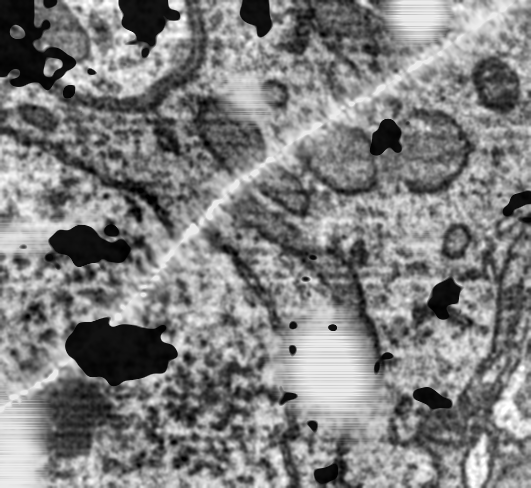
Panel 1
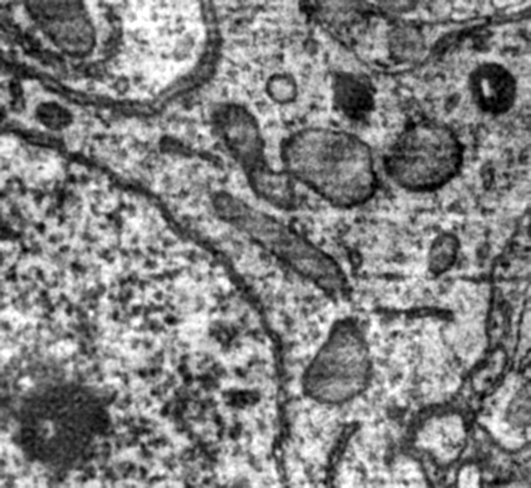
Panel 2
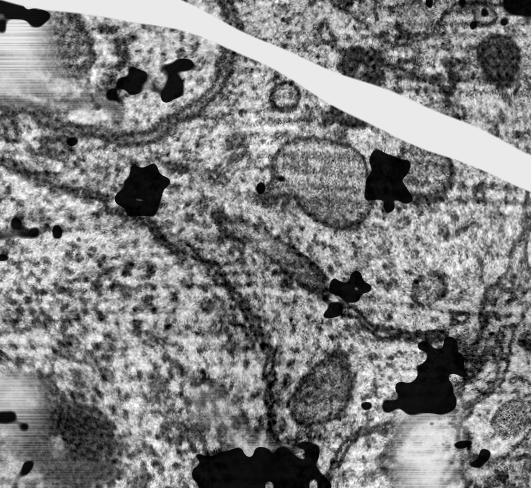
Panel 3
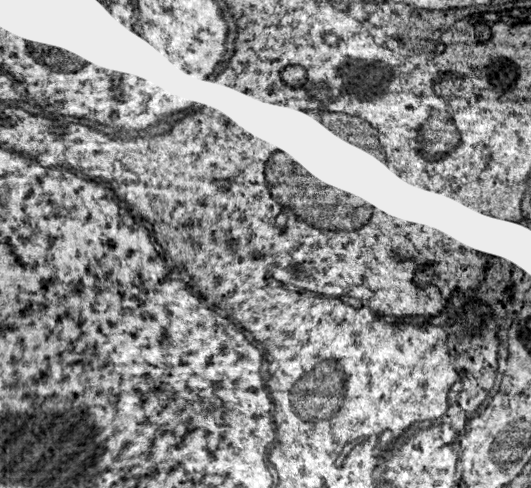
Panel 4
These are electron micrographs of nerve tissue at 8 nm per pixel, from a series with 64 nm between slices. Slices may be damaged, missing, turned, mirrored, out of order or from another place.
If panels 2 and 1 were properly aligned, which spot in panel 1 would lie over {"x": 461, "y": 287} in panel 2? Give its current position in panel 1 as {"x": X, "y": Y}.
{"x": 467, "y": 283}

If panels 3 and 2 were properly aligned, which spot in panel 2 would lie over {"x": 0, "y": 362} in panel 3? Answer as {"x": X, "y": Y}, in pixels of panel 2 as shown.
{"x": 7, "y": 346}

